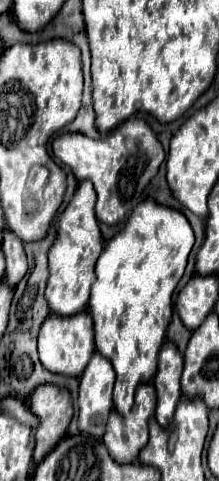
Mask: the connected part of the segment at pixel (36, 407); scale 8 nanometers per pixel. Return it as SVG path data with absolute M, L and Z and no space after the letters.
M39 385L39 389L31 393L31 413L39 417L39 429L35 433L37 445L33 453L33 461L39 463L65 437L73 419L69 391L59 389L57 385Z

